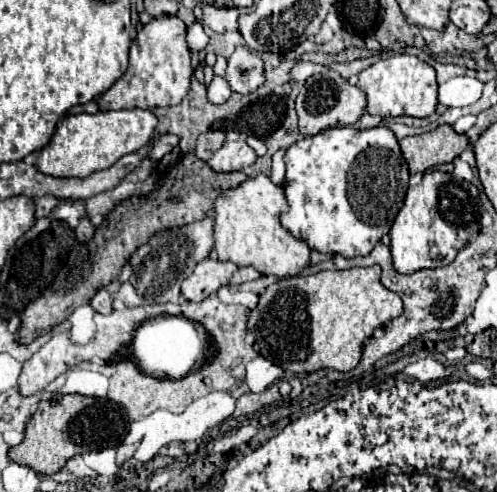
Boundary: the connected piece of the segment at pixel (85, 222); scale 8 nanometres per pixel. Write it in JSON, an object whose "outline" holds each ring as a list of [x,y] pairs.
{"outline":[[[83,218],[74,232],[76,239],[83,244],[86,243],[87,240],[91,240],[91,238],[93,238],[93,234],[95,234],[95,226],[89,222],[89,218]]]}

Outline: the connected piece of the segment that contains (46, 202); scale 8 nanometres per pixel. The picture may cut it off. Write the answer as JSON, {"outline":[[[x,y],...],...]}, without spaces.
{"outline":[[[41,196],[41,198],[35,200],[35,204],[37,204],[35,216],[41,218],[41,216],[49,216],[49,212],[59,204],[59,198],[55,198],[55,196]]]}

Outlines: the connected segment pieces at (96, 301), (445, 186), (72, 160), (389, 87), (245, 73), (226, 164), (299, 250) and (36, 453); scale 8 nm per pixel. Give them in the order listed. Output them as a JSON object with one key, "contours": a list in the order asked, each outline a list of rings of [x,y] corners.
{"contours":[[[[101,288],[101,290],[93,296],[91,306],[93,306],[99,314],[111,314],[113,306],[111,306],[111,296],[109,296],[109,292],[107,292],[105,288]]],[[[431,170],[423,174],[421,184],[409,186],[405,204],[399,210],[393,226],[391,226],[391,254],[393,254],[393,266],[401,274],[411,274],[425,268],[439,268],[445,264],[451,264],[457,256],[457,252],[469,242],[471,236],[479,234],[481,230],[481,202],[479,202],[479,190],[465,180],[457,180],[453,174],[445,174],[439,170]]],[[[111,110],[97,114],[67,116],[55,130],[51,142],[37,152],[37,168],[57,178],[85,178],[93,172],[113,166],[121,156],[143,148],[155,134],[157,116],[151,110]]],[[[399,54],[387,60],[379,60],[373,66],[359,72],[359,88],[367,94],[367,112],[373,116],[415,116],[427,118],[437,108],[437,80],[435,70],[427,62],[411,54]]],[[[237,46],[229,58],[225,80],[233,92],[251,94],[265,82],[263,60],[247,46]]],[[[227,140],[207,164],[213,164],[213,172],[235,172],[245,166],[251,166],[255,158],[255,152],[245,144],[245,140]]],[[[265,174],[249,178],[233,190],[225,190],[215,200],[215,252],[219,260],[253,266],[261,274],[275,278],[299,274],[309,264],[311,248],[281,226],[279,216],[283,212],[287,212],[285,190],[275,186]]],[[[53,394],[49,400],[39,402],[39,410],[27,424],[25,440],[11,448],[9,458],[21,466],[33,468],[37,474],[55,474],[69,458],[77,454],[123,444],[127,432],[129,418],[119,404],[105,398],[87,398],[81,394]]]]}

